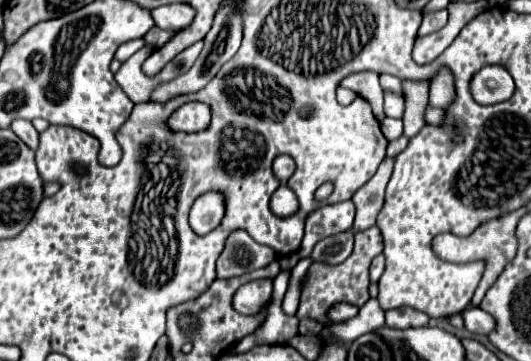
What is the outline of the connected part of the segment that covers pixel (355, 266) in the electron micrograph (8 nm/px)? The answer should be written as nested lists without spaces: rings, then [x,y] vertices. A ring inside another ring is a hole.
[[[376,226],[364,230],[364,232],[358,232],[356,234],[356,242],[354,242],[354,252],[342,262],[342,264],[326,264],[326,262],[314,262],[310,266],[310,270],[306,272],[308,274],[308,280],[302,288],[302,296],[300,296],[300,306],[298,306],[298,312],[296,316],[301,319],[309,317],[322,324],[328,324],[326,322],[326,310],[336,304],[336,302],[350,302],[354,306],[364,306],[368,302],[368,286],[370,286],[370,278],[368,278],[368,266],[372,262],[374,256],[378,256],[382,252],[382,234]]]

